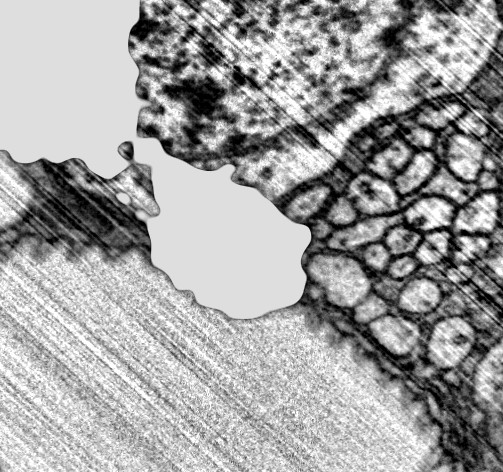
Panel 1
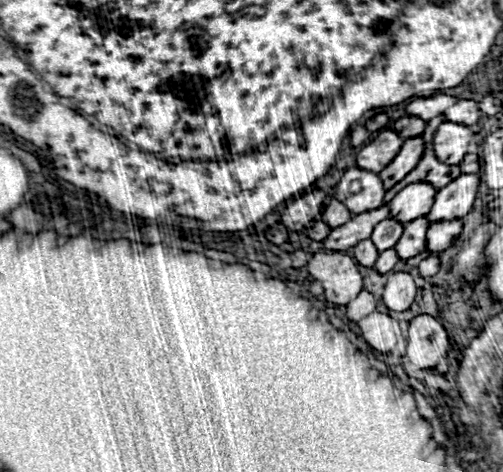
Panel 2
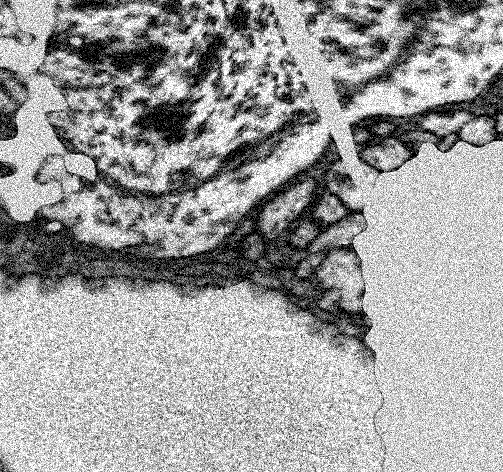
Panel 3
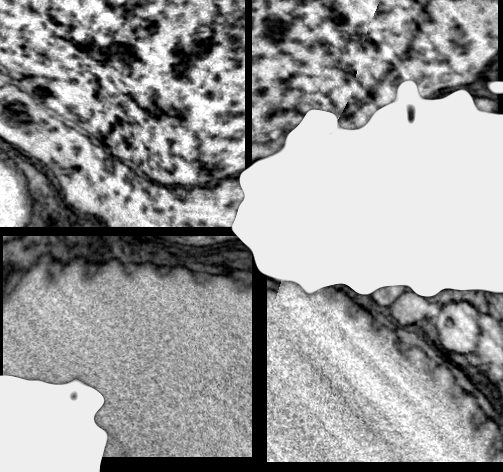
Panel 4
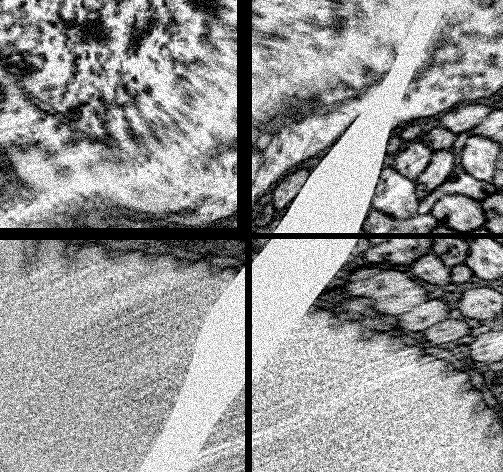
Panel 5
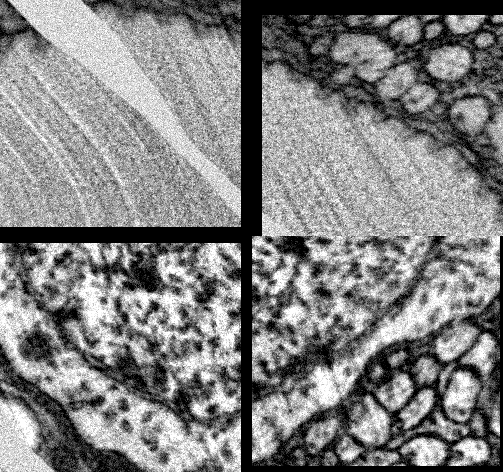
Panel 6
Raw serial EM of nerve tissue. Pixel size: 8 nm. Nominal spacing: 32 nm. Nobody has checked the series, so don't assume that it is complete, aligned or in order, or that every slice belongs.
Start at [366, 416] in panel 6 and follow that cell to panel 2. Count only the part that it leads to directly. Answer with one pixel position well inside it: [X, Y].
[360, 193]

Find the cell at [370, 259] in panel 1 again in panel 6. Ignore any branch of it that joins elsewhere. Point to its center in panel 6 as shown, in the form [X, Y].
[408, 31]

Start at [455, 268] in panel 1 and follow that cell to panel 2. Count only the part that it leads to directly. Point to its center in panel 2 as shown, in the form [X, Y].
[429, 267]

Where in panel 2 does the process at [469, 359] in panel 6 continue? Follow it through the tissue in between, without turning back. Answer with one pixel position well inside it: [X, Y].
[466, 112]

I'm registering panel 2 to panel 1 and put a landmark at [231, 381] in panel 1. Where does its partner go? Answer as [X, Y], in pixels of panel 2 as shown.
[247, 389]

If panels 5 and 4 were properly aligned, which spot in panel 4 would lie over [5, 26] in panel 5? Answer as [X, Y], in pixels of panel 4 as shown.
[9, 50]

